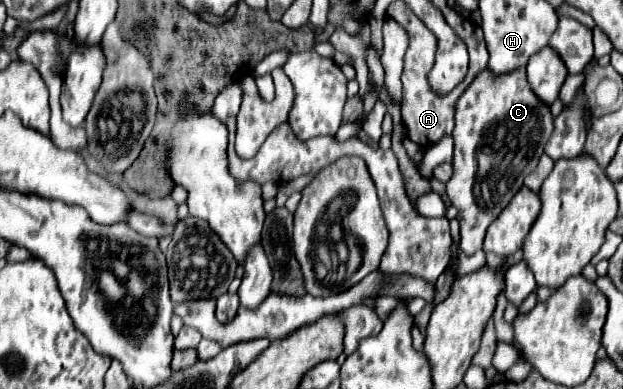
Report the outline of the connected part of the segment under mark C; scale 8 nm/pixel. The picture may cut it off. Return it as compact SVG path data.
M485 69L461 95L453 129L455 153L451 163L455 171L445 185L445 191L451 205L457 209L461 227L459 245L467 255L483 249L487 227L523 187L523 179L537 167L551 133L553 117L549 107L529 89L525 69L517 69L497 79Z

